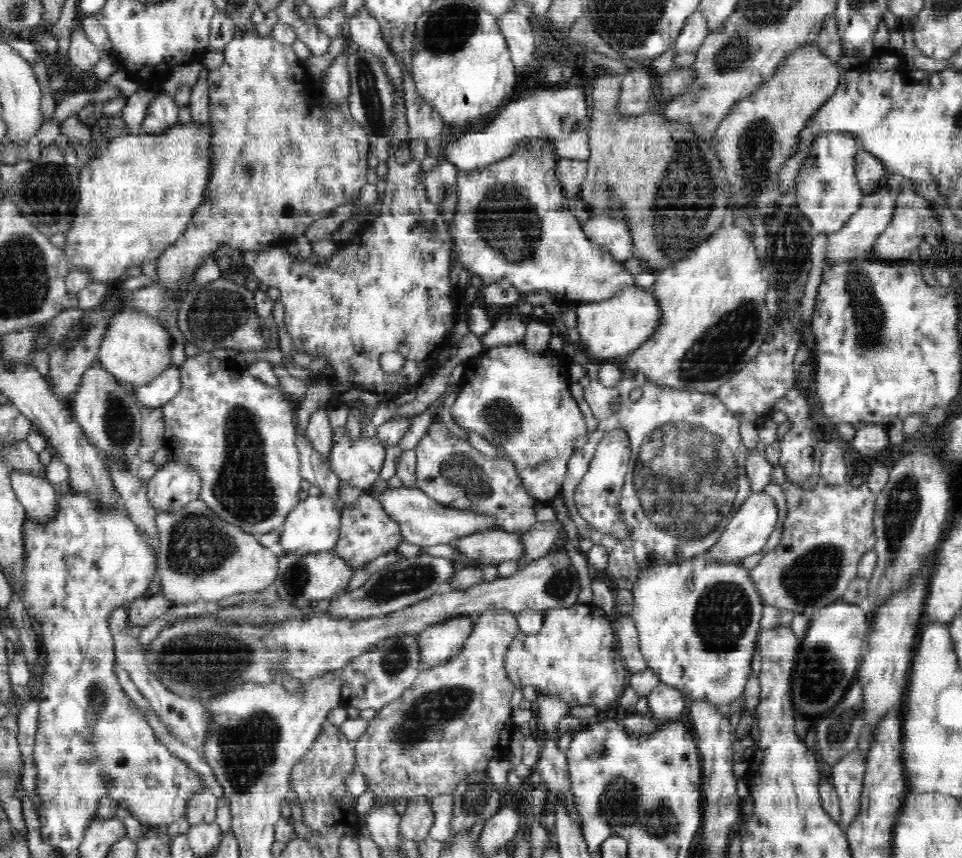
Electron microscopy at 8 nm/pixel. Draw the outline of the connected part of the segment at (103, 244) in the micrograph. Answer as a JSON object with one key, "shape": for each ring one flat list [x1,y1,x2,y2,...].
{"shape":[[196,123,181,124,170,128,170,130,160,134,150,134,139,132,137,135,124,135,120,137,114,137,112,142,108,144,108,148,100,154,100,158,96,158,94,162,88,162,84,166,82,172,77,172,79,180,77,184,78,192,78,216,73,216,72,228,68,230,68,242,66,242,66,256,70,256,66,262,70,262,72,266,80,268,80,271,86,271,93,281,104,281,114,286,114,278,125,274,128,266,142,265,144,262,153,262,160,258,161,254,164,254,165,249,170,244,174,244,176,239,185,230,185,226,188,225,189,218,192,217,193,210,201,204,201,200,204,197,205,186,207,185,209,176,209,128,208,124,198,125]]}

